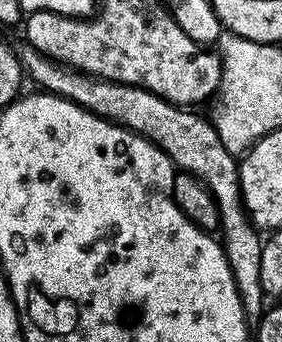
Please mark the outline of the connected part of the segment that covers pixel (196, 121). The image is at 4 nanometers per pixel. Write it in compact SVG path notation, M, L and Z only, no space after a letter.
M24 45L18 51L18 56L26 77L39 85L36 87L46 93L56 94L60 98L67 98L70 102L77 103L78 106L93 111L94 114L109 119L116 125L126 126L127 129L161 147L169 155L176 169L202 179L217 200L224 250L233 272L234 282L238 286L243 310L250 323L258 323L265 309L265 295L260 284L262 237L251 225L243 209L238 161L221 143L214 123L195 114L196 111L167 102L143 87L92 78L47 58L32 46Z

